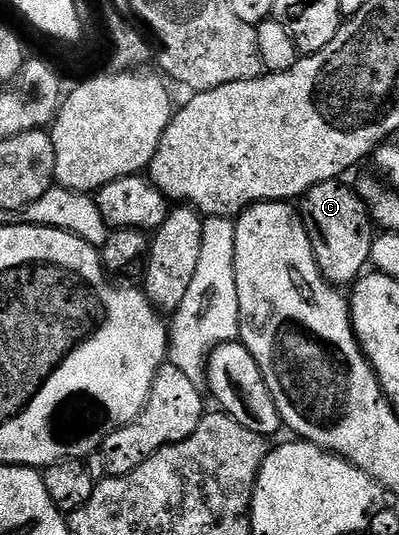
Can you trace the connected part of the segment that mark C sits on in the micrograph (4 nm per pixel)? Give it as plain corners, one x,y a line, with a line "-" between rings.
337,179
316,184
307,190
300,201
301,217
311,236
319,271
328,282
337,287
349,286
361,276
371,262
376,238
368,206
353,188
351,190
344,183

